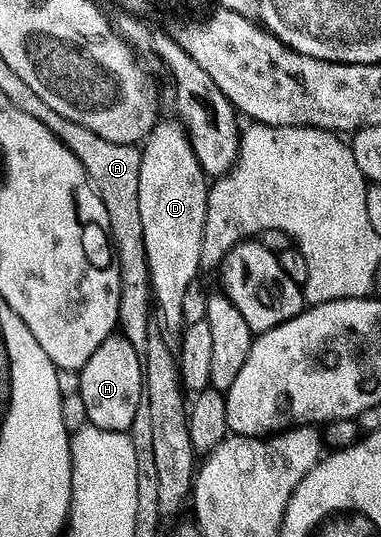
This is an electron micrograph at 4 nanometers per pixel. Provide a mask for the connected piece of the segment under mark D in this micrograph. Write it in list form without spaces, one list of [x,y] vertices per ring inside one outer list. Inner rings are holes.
[[[178,121],[154,124],[154,130],[146,136],[140,150],[140,225],[144,229],[144,254],[150,274],[150,289],[156,311],[162,314],[162,319],[170,327],[181,328],[182,305],[184,292],[199,278],[202,262],[202,234],[206,220],[206,193],[208,176],[198,163],[196,153],[192,149],[186,128]]]

